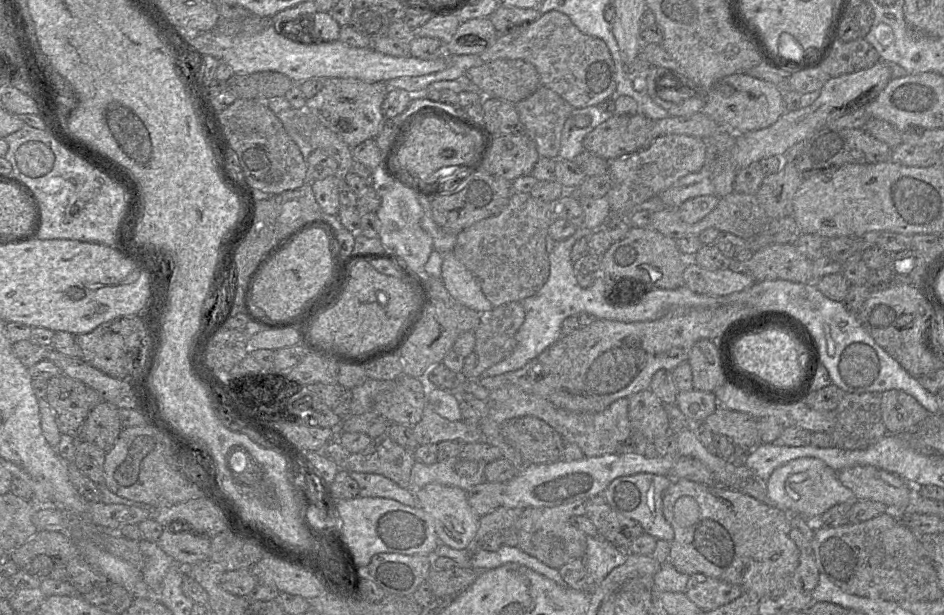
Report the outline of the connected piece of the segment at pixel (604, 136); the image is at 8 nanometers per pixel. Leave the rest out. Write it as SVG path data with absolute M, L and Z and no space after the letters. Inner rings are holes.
M639 112L613 115L586 135L585 151L607 161L649 146L655 140L655 121Z

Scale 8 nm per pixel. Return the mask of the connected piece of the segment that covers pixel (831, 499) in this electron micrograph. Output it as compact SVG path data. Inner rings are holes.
M816 458L792 460L776 468L765 482L768 501L790 515L815 521L832 506L855 500L853 492L839 481L837 472Z

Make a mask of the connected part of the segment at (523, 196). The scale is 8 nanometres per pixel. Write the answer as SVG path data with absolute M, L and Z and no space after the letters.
M566 192L551 202L539 201L530 193L514 193L499 214L480 220L458 233L452 252L474 275L494 308L522 301L537 293L548 279L546 237L548 228L558 219L566 219L576 227L583 226L584 212L573 192Z

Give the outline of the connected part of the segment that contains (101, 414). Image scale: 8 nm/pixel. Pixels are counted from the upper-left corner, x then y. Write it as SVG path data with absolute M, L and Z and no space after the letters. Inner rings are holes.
M102 400L89 412L75 436L78 441L88 441L109 451L121 429L119 409Z

